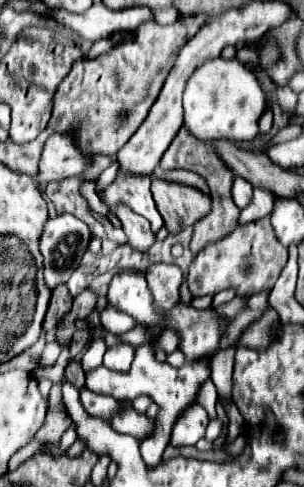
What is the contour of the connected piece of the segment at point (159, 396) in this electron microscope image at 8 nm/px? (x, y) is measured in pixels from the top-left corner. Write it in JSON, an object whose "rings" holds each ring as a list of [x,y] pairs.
{"rings":[[[139,345],[135,349],[135,359],[133,365],[129,369],[129,373],[117,373],[111,371],[107,367],[97,367],[93,371],[85,371],[85,387],[93,393],[101,393],[101,395],[111,395],[117,401],[121,401],[123,397],[139,397],[139,395],[149,395],[153,399],[153,403],[157,403],[159,413],[155,417],[155,427],[151,431],[151,435],[141,441],[141,457],[147,465],[157,465],[161,461],[161,455],[165,451],[165,447],[169,445],[171,439],[171,431],[175,421],[179,419],[179,415],[197,401],[199,389],[201,385],[209,379],[211,375],[211,365],[209,365],[211,357],[203,357],[201,361],[187,361],[181,369],[171,367],[169,363],[159,363],[155,359],[155,351],[151,345]]]}

